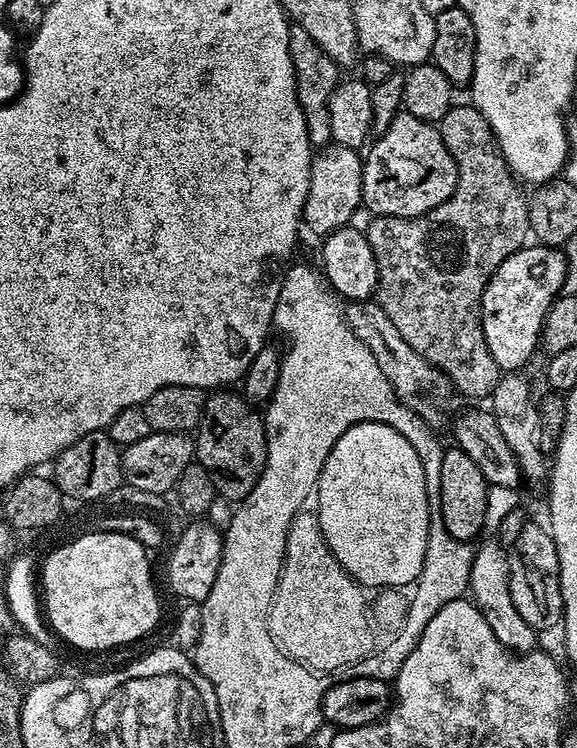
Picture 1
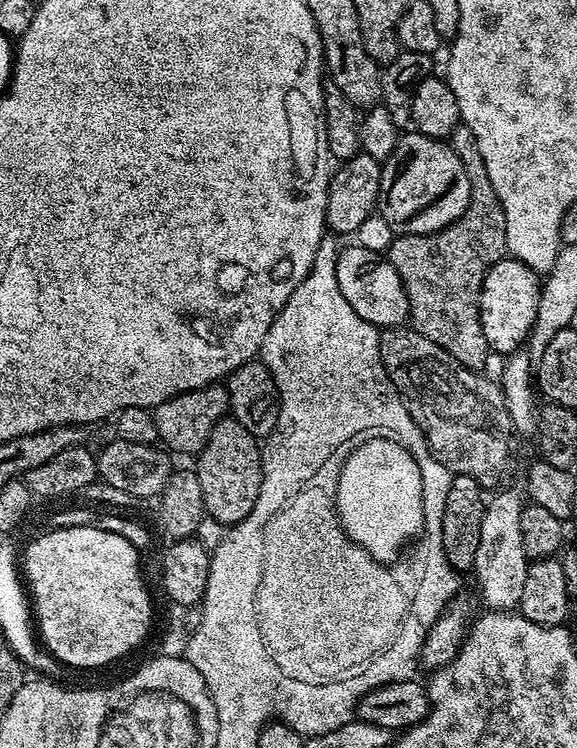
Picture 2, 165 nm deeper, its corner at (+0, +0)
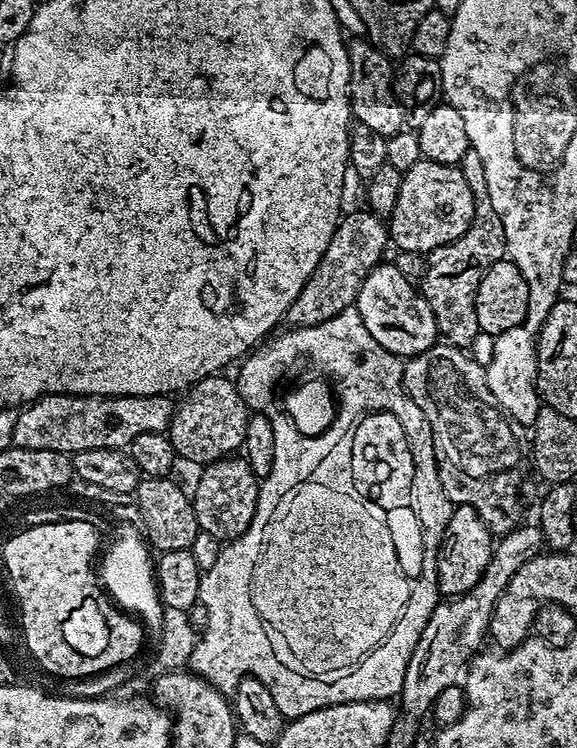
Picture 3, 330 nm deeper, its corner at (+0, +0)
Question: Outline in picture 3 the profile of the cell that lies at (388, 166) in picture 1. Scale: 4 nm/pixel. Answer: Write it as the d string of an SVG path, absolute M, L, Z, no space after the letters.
M420 159L402 173L398 190L398 206L387 221L391 243L404 252L433 252L438 246L454 242L470 226L474 218L474 194L470 182L455 164Z

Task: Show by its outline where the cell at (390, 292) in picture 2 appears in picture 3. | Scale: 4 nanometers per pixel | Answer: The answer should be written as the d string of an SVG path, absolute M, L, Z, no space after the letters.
M381 262L377 268L370 270L370 274L366 274L354 307L358 314L362 314L362 322L366 330L370 330L370 335L378 341L378 346L401 358L417 356L437 343L434 314L419 287L404 277L402 269L388 263Z

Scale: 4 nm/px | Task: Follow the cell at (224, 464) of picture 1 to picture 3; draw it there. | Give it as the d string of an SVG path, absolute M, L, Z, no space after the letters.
M233 454L223 460L216 460L213 464L203 465L199 472L200 481L197 482L196 489L191 489L190 495L200 530L221 542L236 540L246 534L258 506L261 485L254 470L250 470L248 461L243 455Z

